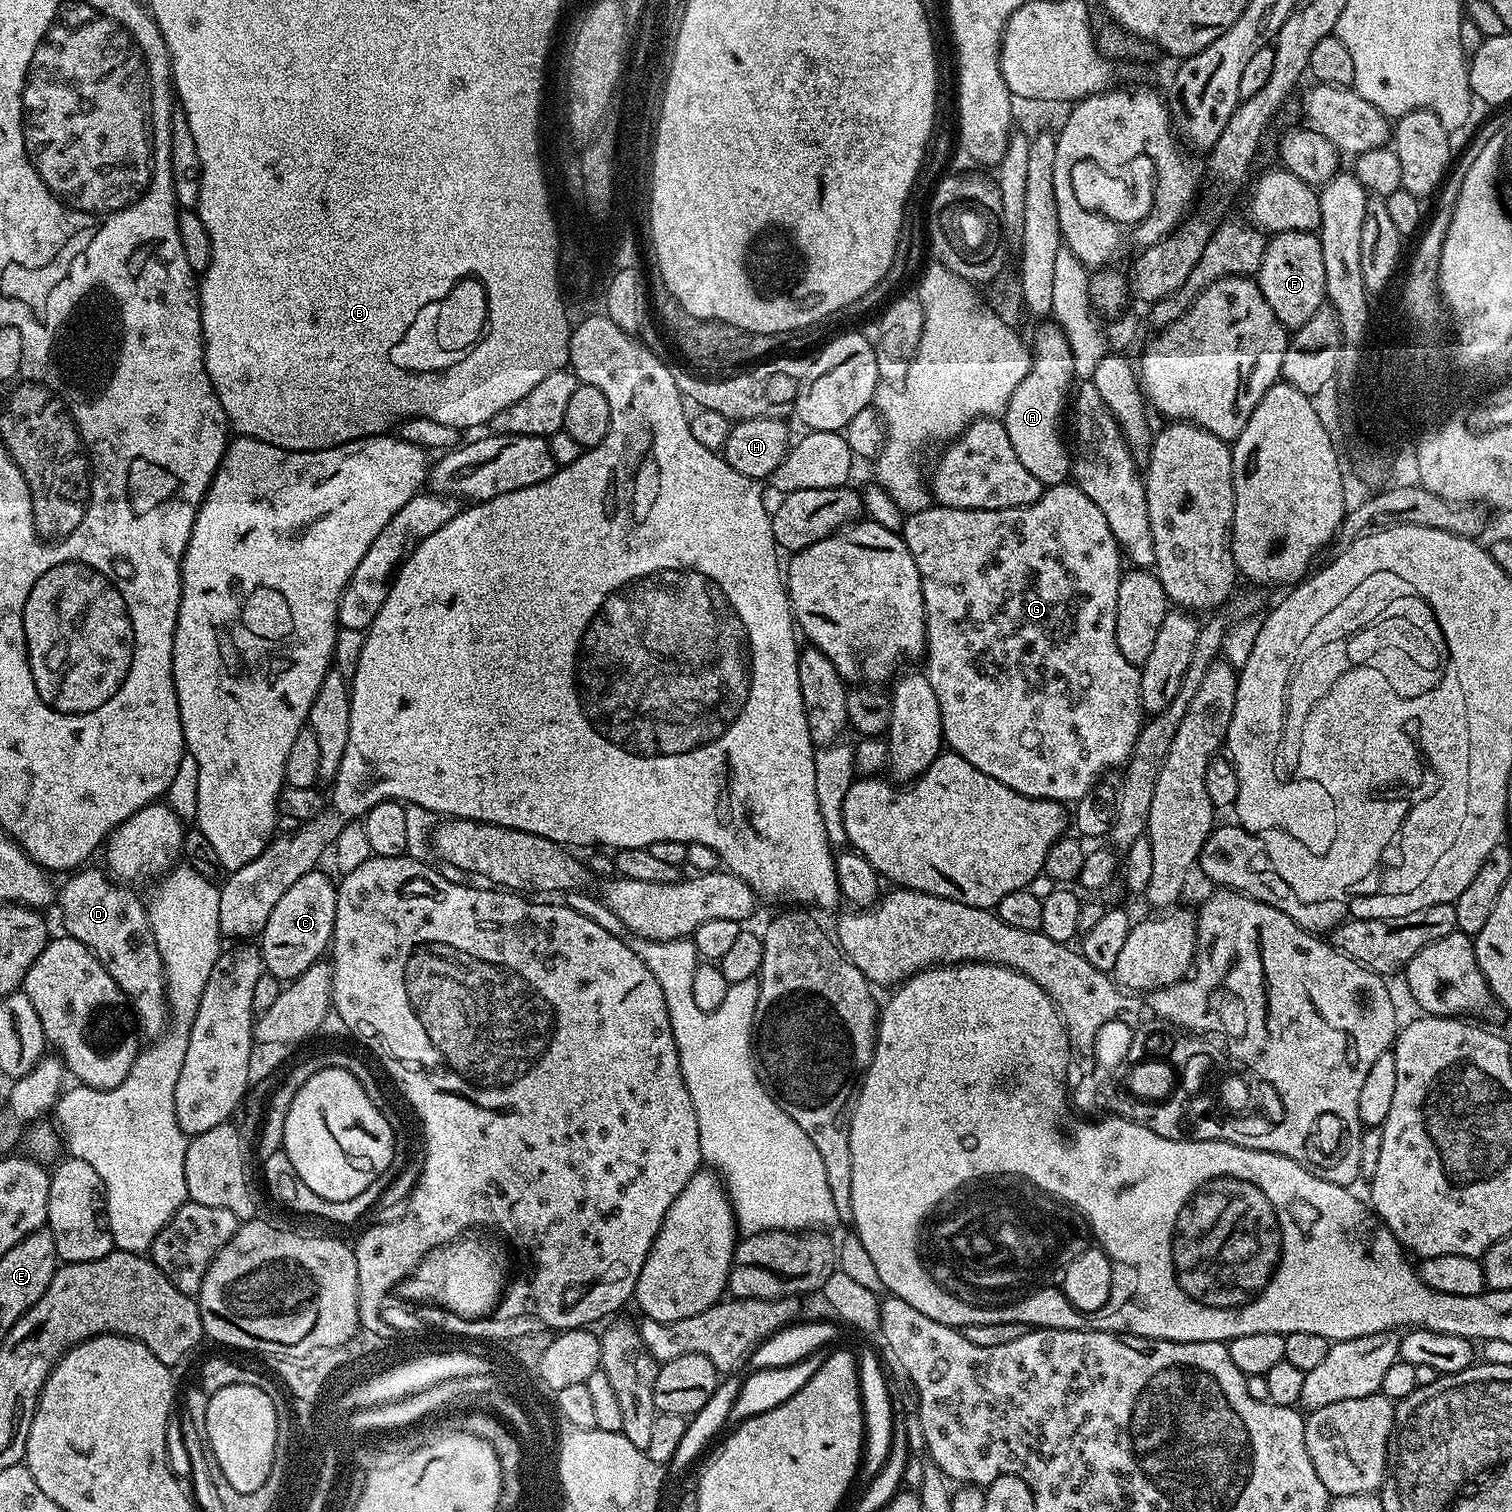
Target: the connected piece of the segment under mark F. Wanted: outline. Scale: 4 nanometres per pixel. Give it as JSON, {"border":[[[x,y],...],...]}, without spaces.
{"border":[[[1277,232],[1264,245],[1258,283],[1270,310],[1285,329],[1301,328],[1326,304],[1326,266],[1322,266],[1322,246],[1316,232]]]}

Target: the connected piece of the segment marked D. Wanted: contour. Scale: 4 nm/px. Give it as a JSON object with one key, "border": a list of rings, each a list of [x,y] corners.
{"border":[[[87,868],[73,871],[67,877],[69,880],[65,882],[64,889],[61,892],[59,889],[58,904],[60,900],[60,916],[64,919],[63,931],[82,942],[82,946],[86,946],[95,954],[98,962],[102,962],[106,974],[114,978],[114,982],[124,991],[124,997],[132,1005],[139,1031],[148,1038],[158,1037],[168,1025],[168,989],[164,983],[164,963],[162,956],[158,954],[158,942],[154,942],[145,901],[140,901],[128,889],[131,887],[113,880],[107,871],[100,869],[99,872],[96,868]]]}

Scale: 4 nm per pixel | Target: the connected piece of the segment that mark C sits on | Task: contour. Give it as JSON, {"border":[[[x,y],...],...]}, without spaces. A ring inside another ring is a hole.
{"border":[[[315,870],[304,874],[298,882],[290,887],[290,890],[278,899],[278,904],[270,912],[270,918],[266,919],[265,928],[258,935],[258,947],[260,957],[264,959],[264,967],[267,975],[281,982],[291,982],[301,976],[311,964],[317,963],[320,956],[329,951],[334,930],[334,914],[336,913],[336,884],[322,870]]]}

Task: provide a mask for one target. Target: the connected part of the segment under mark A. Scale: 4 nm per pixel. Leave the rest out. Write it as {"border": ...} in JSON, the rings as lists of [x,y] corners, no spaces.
{"border":[[[1040,322],[1036,326],[1032,340],[1030,336],[1032,369],[1026,378],[1022,378],[1018,390],[1014,390],[1002,419],[1006,434],[1010,434],[1014,454],[1018,454],[1018,462],[1022,462],[1022,466],[1026,466],[1040,484],[1051,486],[1065,483],[1070,476],[1070,448],[1060,437],[1060,423],[1063,420],[1065,423],[1070,393],[1074,388],[1072,380],[1077,379],[1077,374],[1070,342],[1066,342],[1066,334],[1059,324]]]}

